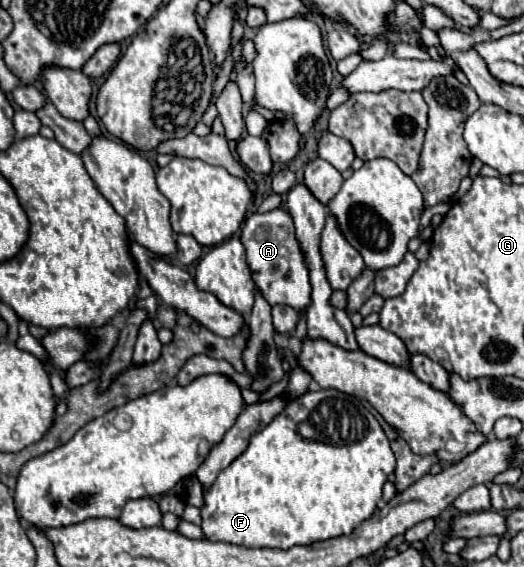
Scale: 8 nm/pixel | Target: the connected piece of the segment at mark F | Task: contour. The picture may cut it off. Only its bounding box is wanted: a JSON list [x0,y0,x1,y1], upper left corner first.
[201,389,395,551]

